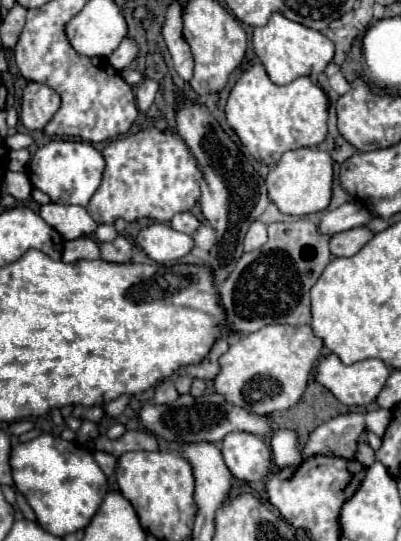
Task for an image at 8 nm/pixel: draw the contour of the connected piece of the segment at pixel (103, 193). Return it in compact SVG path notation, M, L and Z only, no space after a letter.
M147 128L137 134L117 138L107 144L107 148L103 150L103 158L107 164L103 172L103 182L87 204L87 212L91 214L91 218L95 218L97 224L113 224L115 218L131 222L145 216L155 218L157 222L169 222L177 212L191 210L191 206L197 202L201 194L199 192L201 172L197 168L197 162L175 132L159 132L155 128Z

